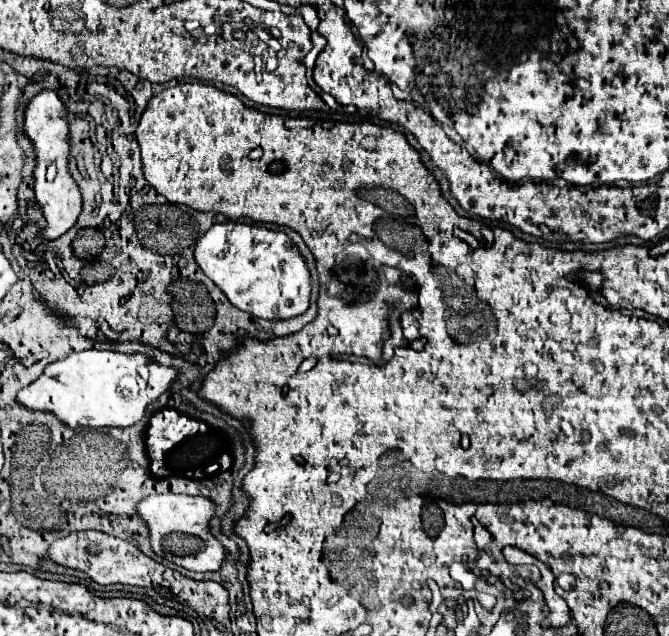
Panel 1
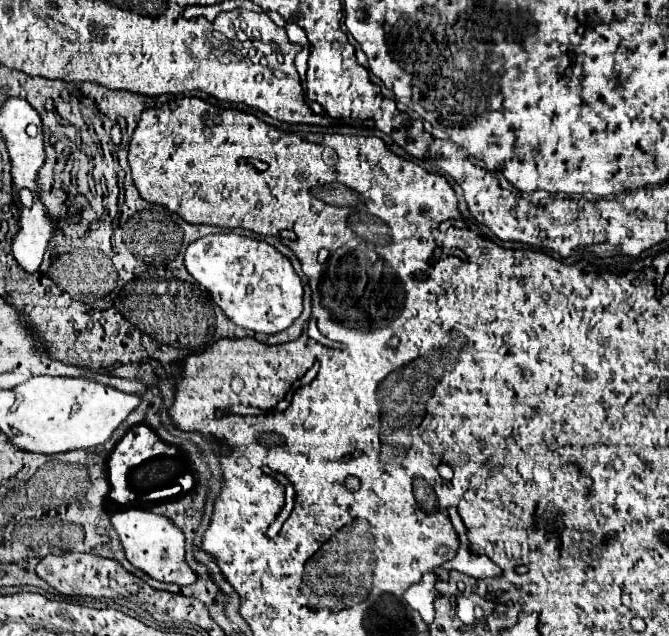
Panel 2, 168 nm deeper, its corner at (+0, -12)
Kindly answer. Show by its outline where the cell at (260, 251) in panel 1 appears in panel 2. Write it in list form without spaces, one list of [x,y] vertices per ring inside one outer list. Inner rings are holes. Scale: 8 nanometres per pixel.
[[[209,234],[189,244],[185,268],[211,294],[215,304],[235,324],[261,332],[277,334],[289,328],[303,310],[301,278],[287,256],[267,242],[257,242],[239,234]]]

